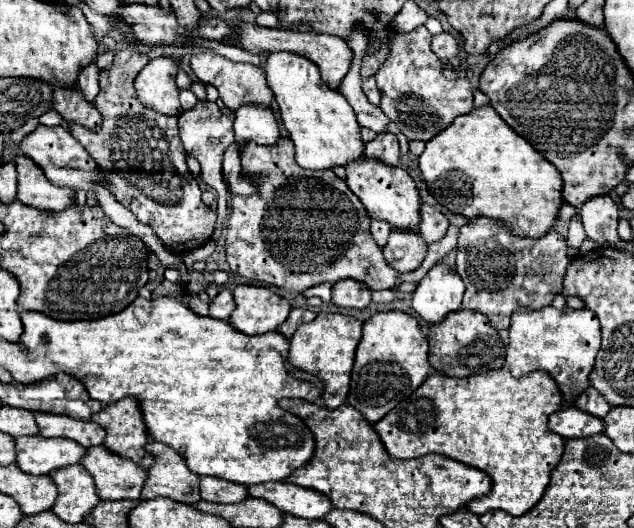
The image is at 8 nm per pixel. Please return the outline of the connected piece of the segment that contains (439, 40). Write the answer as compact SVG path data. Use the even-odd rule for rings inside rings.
M442 32L438 36L432 38L432 52L442 60L442 62L448 62L452 58L456 58L460 54L460 48L456 44L456 38L448 32Z

